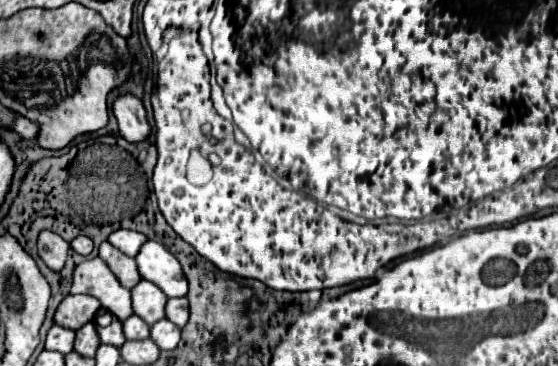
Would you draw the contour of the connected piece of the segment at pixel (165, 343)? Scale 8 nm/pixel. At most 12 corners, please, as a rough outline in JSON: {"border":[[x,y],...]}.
{"border":[[164,318],[150,328],[160,350],[174,350],[180,328]]}

